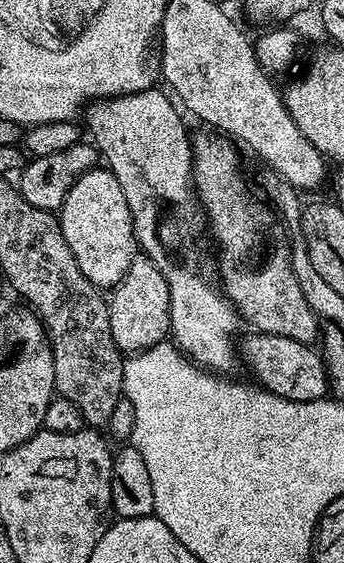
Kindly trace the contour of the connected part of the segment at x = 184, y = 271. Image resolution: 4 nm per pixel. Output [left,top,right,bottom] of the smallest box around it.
[83,88,239,375]

